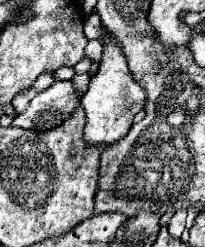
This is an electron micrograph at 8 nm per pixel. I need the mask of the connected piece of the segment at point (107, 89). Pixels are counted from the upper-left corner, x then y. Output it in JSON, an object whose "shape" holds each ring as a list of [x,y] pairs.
{"shape":[[[102,28],[102,60],[96,76],[90,78],[88,92],[82,98],[82,106],[86,112],[86,126],[84,126],[84,142],[88,146],[112,146],[120,138],[126,136],[126,132],[132,126],[132,118],[136,112],[144,108],[144,92],[140,86],[136,86],[132,74],[126,70],[126,58],[122,54],[120,44],[108,34],[106,28]]]}

